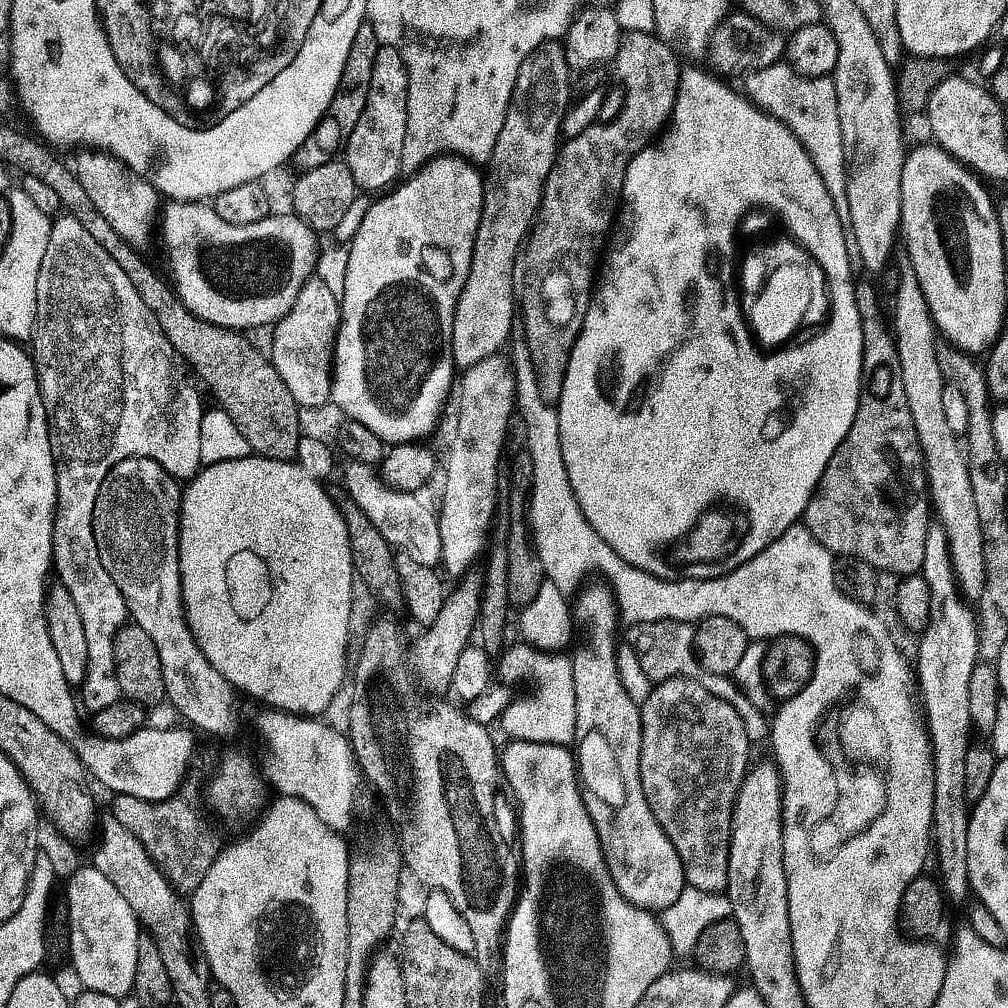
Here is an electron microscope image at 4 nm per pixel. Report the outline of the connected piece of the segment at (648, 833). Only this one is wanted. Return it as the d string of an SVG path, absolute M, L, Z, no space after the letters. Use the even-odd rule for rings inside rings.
M645 790L640 796L597 795L587 801L587 806L599 834L599 846L620 894L632 905L651 912L663 912L676 904L684 892L680 886L688 886L683 862L674 848L656 852L656 846L664 846L666 842L662 842L662 836L658 842L655 825L659 818ZM606 808L615 808L614 816L606 816Z

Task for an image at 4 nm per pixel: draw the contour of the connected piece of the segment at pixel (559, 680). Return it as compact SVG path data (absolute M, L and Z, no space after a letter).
M571 659L567 664L552 664L552 668L540 668L540 683L532 697L520 700L520 708L513 703L502 719L504 732L517 742L569 747L577 739L578 706L576 705L576 679L572 677Z

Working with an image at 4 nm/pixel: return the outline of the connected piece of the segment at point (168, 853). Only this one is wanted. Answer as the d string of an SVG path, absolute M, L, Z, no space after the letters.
M197 770L188 773L178 793L167 802L140 801L136 812L125 820L127 830L134 834L147 854L158 865L160 872L180 896L191 898L213 868L217 857L224 850L222 834L210 820L203 793L192 792L196 784L205 783Z

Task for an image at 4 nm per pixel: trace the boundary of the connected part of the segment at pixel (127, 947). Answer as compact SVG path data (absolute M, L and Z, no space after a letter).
M96 867L73 874L68 884L68 920L72 923L72 964L83 987L103 996L131 997L138 974L142 925L130 902Z

